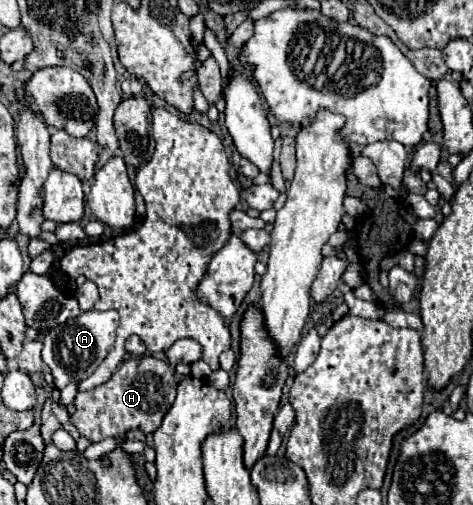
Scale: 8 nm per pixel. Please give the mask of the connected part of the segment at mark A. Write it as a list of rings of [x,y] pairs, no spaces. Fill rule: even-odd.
[[[88,310],[76,318],[66,320],[64,324],[52,328],[44,336],[42,358],[50,366],[58,390],[62,390],[74,378],[78,382],[82,382],[84,378],[88,378],[98,368],[98,364],[108,356],[110,348],[114,346],[116,328],[118,328],[118,312],[116,310],[108,310],[108,312]]]

